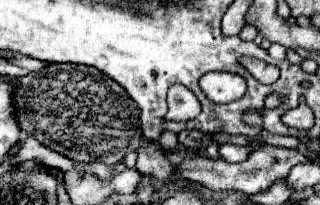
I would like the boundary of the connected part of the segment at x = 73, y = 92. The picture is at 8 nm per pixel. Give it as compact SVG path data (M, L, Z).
M52 63L44 71L28 73L26 77L18 79L20 85L16 89L16 113L24 133L36 137L42 145L50 147L52 151L78 161L78 163L104 163L112 169L112 165L120 163L142 139L140 127L140 111L136 103L124 93L124 89L112 81L108 75L100 73L98 69L86 65L72 65L72 63Z

